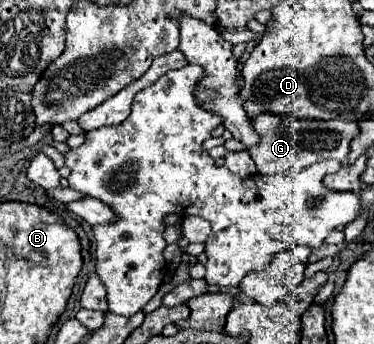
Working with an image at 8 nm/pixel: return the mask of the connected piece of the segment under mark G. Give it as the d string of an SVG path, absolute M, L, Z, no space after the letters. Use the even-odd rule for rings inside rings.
M262 113L262 117L254 117L250 125L258 133L260 143L248 153L254 159L258 173L262 175L274 175L288 169L298 171L324 159L336 159L344 163L350 151L350 141L358 135L358 123L298 121L296 117L274 117L272 113Z

